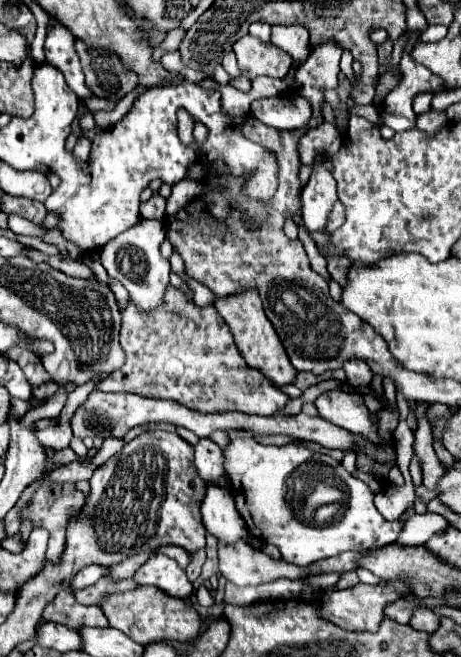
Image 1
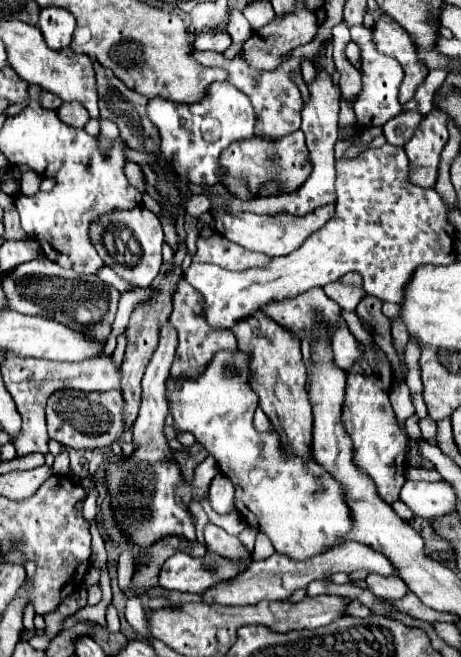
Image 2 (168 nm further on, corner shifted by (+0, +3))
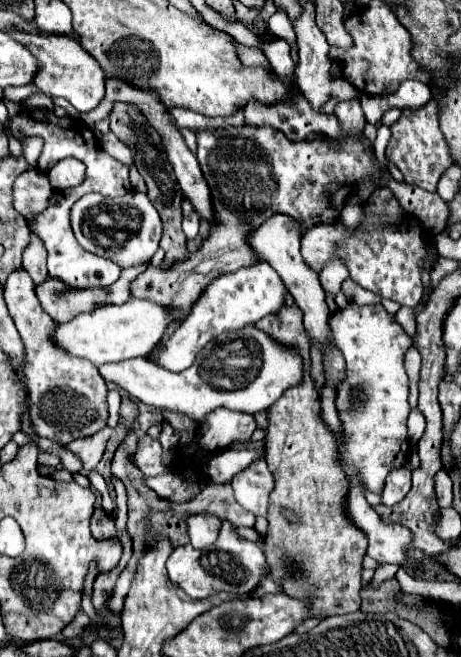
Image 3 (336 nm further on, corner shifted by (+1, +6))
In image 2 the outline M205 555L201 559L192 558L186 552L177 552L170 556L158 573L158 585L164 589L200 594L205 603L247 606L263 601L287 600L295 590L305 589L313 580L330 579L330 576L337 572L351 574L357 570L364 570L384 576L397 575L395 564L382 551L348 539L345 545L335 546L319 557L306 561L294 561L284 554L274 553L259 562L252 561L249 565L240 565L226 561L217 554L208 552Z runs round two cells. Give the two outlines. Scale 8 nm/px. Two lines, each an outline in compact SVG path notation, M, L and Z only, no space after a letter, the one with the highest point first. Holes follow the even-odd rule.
M349 541L345 545L335 546L319 557L310 558L306 561L294 561L284 554L274 553L269 558L252 561L242 573L230 580L218 582L210 587L208 591L201 594L205 603L217 603L228 606L257 605L263 601L287 600L295 590L306 588L313 580L330 579L332 574L345 572L354 573L364 570L367 573L378 573L384 576L397 575L395 564L393 564L382 551L367 546L365 543Z
M177 552L166 559L158 573L158 585L183 593L203 594L223 580L230 580L247 568L234 564L217 554L206 553L203 558L192 558L186 552Z

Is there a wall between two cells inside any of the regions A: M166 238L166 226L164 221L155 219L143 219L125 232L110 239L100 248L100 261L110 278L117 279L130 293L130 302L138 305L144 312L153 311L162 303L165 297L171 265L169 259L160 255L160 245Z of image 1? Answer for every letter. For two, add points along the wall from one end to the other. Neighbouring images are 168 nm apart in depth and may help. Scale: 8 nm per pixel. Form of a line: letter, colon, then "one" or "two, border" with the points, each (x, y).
A: one

